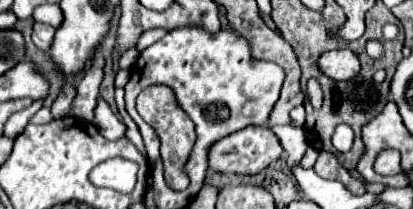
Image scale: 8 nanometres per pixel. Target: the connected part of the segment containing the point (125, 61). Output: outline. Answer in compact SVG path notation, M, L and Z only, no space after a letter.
M137 46L130 48L119 59L119 69L132 69L137 61L139 52Z

